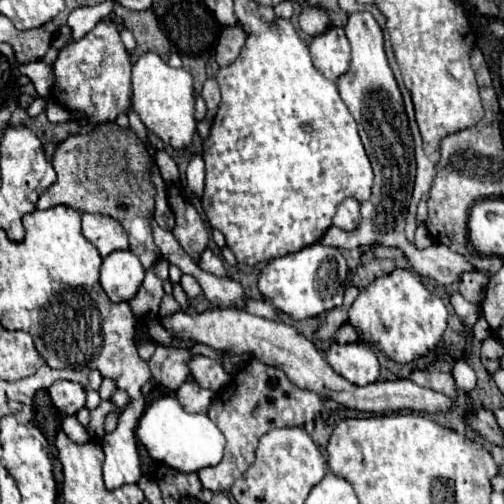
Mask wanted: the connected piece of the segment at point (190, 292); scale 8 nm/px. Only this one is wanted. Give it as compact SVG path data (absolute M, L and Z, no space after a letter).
M182 275L182 287L184 287L184 291L186 291L186 295L188 295L190 299L202 293L198 281L196 281L192 275Z

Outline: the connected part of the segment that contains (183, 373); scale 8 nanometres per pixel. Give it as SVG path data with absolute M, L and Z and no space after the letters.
M156 347L152 359L148 361L152 379L158 385L168 387L170 391L176 391L188 377L188 361L192 353L188 349L176 349L176 347Z

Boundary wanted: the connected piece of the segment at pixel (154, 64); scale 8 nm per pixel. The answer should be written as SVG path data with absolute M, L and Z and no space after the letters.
M144 53L132 65L132 109L138 113L148 131L156 133L164 145L186 147L196 131L192 75L186 69L174 69L156 53Z

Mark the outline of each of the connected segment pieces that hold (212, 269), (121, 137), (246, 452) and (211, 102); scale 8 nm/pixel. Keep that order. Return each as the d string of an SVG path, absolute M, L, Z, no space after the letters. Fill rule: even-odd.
M206 249L202 253L202 257L200 257L200 269L208 271L208 273L214 273L218 277L224 277L224 265L222 265L220 257L212 253L212 249Z
M106 123L106 131L104 125L98 125L88 135L70 135L58 143L52 165L58 179L40 195L36 209L68 205L78 211L116 219L128 233L130 251L138 255L144 269L152 269L156 259L160 259L160 249L154 245L148 221L154 213L154 187L150 183L150 157L136 133L132 129L120 129L116 123ZM120 205L128 205L128 209L120 209Z
M252 359L232 377L232 381L222 391L214 395L208 409L208 417L226 437L226 447L224 457L216 467L204 467L204 471L198 471L202 485L210 491L230 491L234 481L254 463L254 453L262 435L276 427L304 425L308 419L314 419L320 409L320 395L314 391L298 389L280 369Z
M214 77L206 79L204 83L204 89L202 89L202 99L206 101L206 119L212 121L216 111L218 111L218 105L220 105L220 89L218 89L218 83Z

